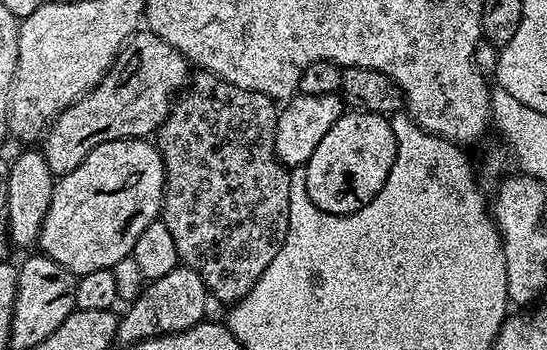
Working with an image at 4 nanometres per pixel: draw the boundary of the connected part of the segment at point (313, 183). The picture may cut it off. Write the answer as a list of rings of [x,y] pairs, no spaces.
[[[357,110],[343,111],[336,126],[332,126],[332,130],[328,130],[328,134],[324,134],[320,146],[316,146],[312,158],[304,166],[308,198],[320,211],[328,212],[332,216],[352,214],[368,202],[372,202],[372,198],[376,198],[376,194],[382,189],[388,178],[388,170],[392,170],[392,162],[395,158],[396,134],[387,117]]]

